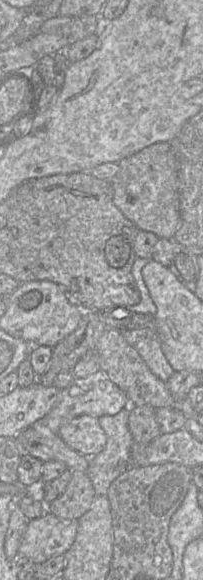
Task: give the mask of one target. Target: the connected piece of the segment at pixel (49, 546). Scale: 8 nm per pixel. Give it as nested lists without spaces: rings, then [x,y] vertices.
[[[45,512],[41,517],[29,520],[23,534],[19,555],[35,564],[65,555],[75,541],[78,520],[65,520]]]

